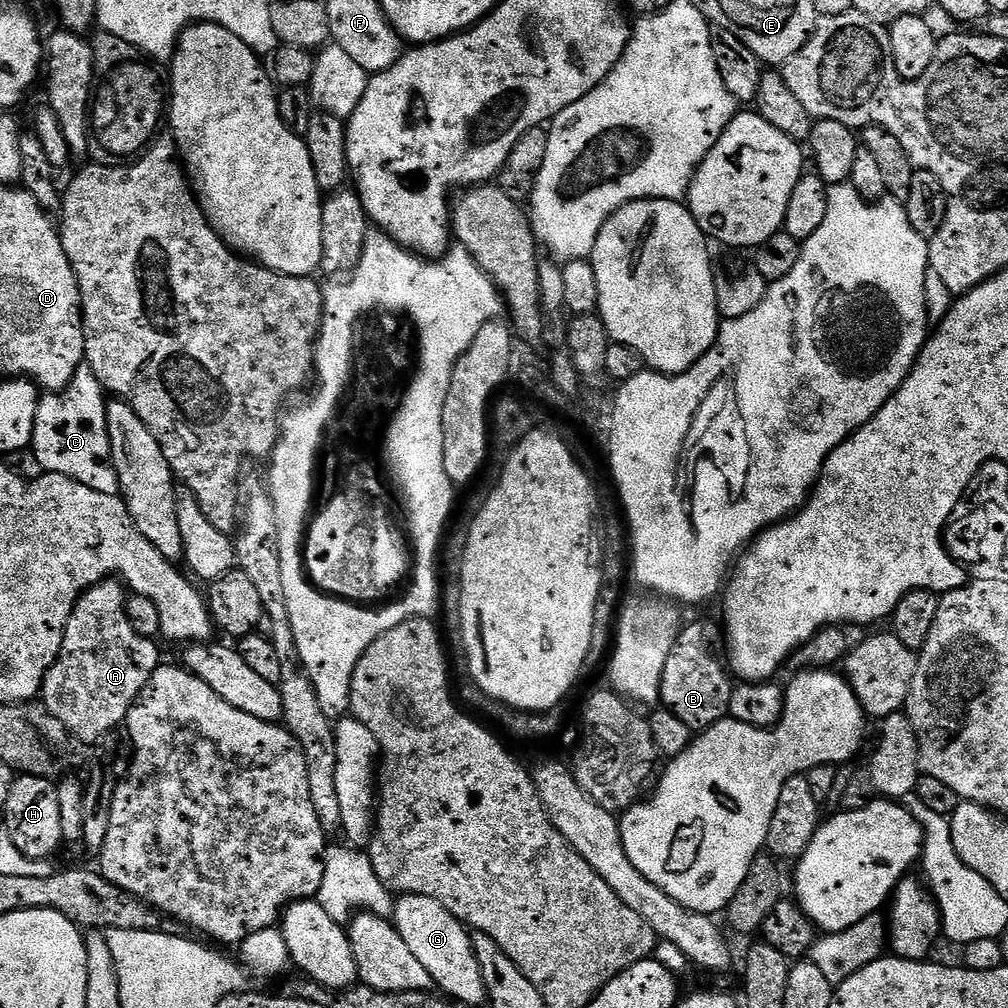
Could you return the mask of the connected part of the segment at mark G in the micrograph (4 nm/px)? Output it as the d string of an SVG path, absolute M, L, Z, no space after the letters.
M400 896L395 901L394 923L398 934L402 934L402 942L406 942L406 946L410 946L418 957L418 962L430 970L430 978L434 978L436 988L444 991L441 993L445 997L451 998L457 1005L485 1003L482 970L472 949L469 929L447 912L442 902L421 896Z

